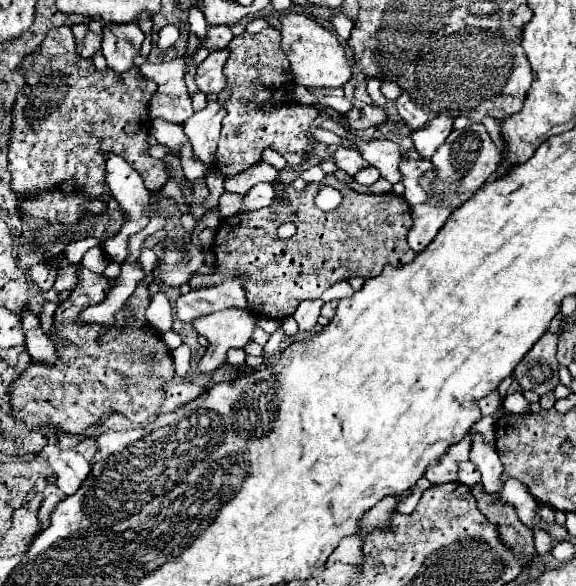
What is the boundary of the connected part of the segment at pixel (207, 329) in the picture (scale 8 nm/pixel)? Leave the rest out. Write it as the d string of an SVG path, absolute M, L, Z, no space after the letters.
M228 308L216 314L208 314L192 322L198 334L204 334L210 342L206 354L198 363L198 370L210 373L226 362L230 348L244 348L256 328L256 320L248 310Z

